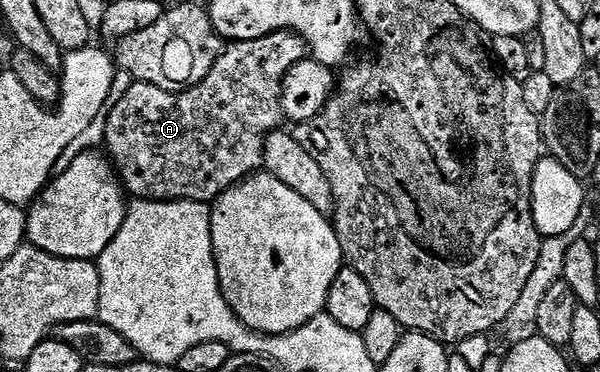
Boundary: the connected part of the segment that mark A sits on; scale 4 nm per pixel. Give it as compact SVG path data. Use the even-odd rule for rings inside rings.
M270 33L261 39L230 42L213 63L209 75L182 93L170 93L144 81L135 81L120 101L110 106L105 127L105 149L124 190L140 201L211 203L252 173L260 172L265 139L285 121L279 102L283 76L308 53L306 41L296 33Z

